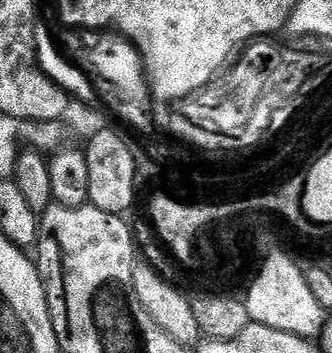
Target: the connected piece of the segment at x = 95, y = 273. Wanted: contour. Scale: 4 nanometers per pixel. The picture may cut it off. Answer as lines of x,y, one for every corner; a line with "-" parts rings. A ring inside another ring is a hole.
64,203
56,205
54,210
41,216
40,233
43,238
55,241
54,245
60,253
59,266
68,273
70,295
62,295
67,328
76,329
76,333
88,337
88,333
92,333
92,297
112,273
118,273
118,267
122,269
132,263
130,242
136,237
125,218
108,214
93,204
87,203
82,207
69,207
-
72,277
76,283
74,287

